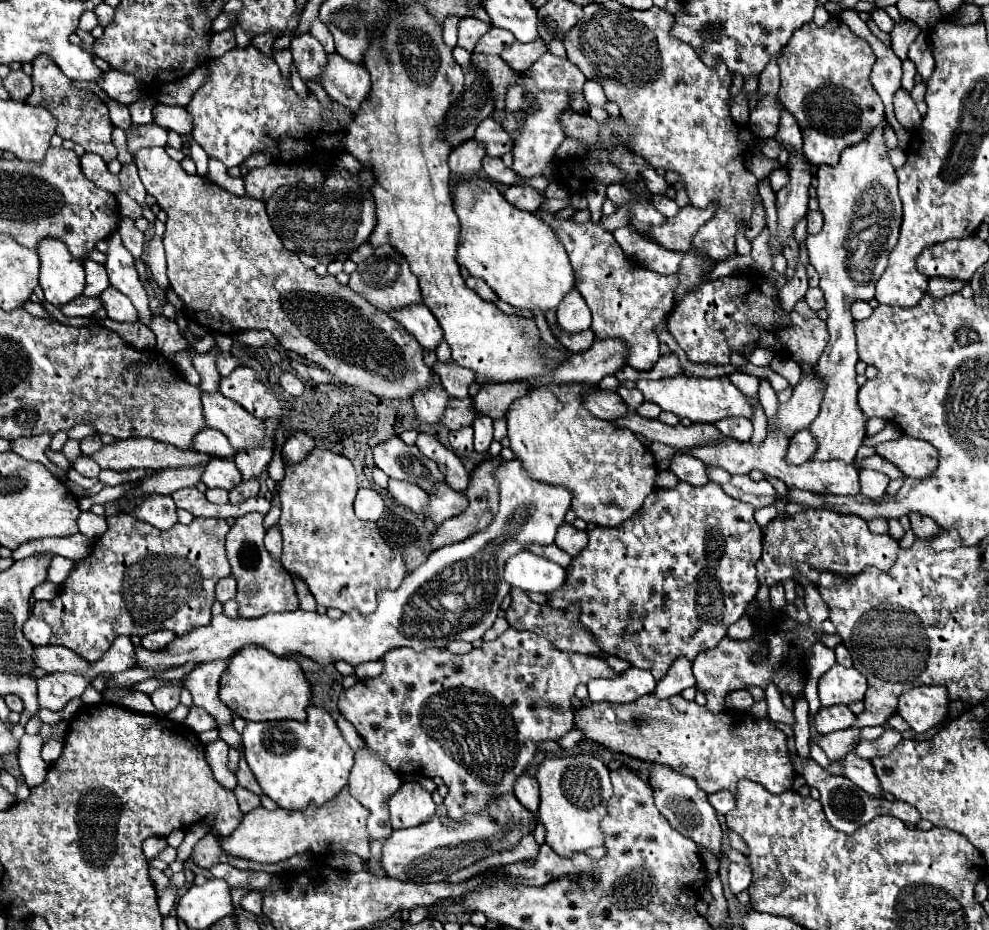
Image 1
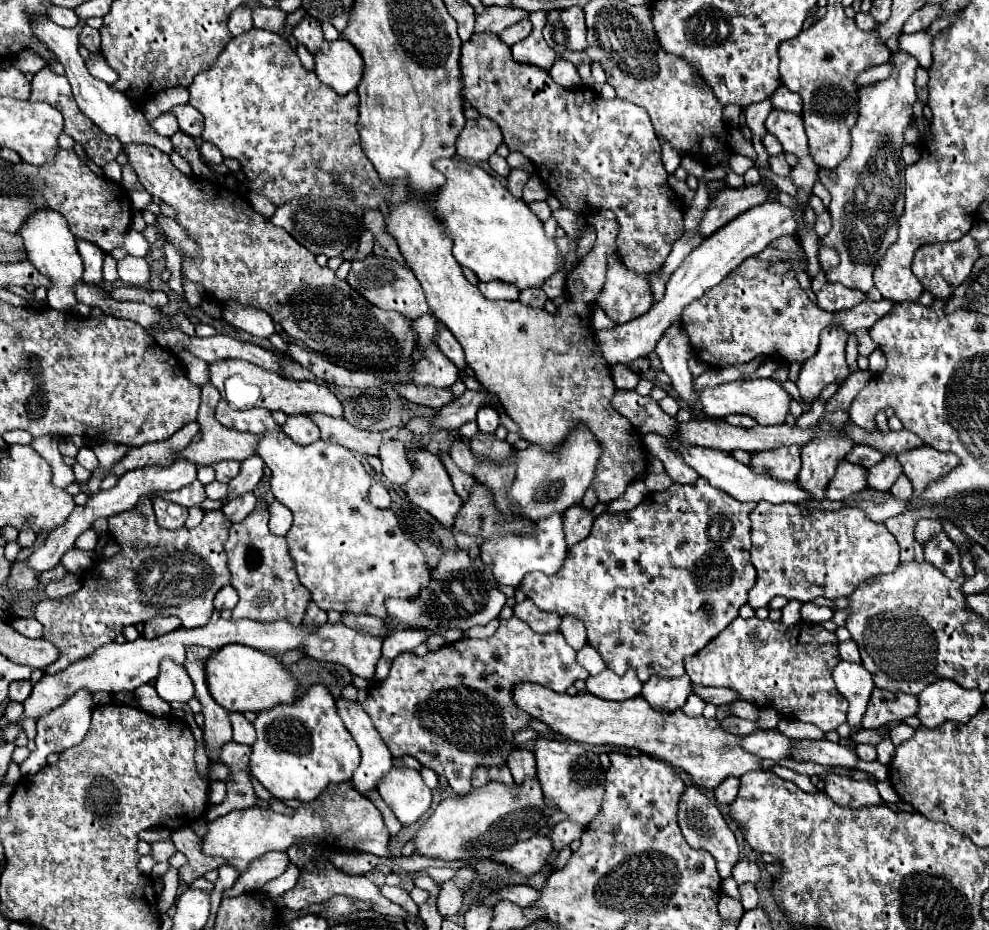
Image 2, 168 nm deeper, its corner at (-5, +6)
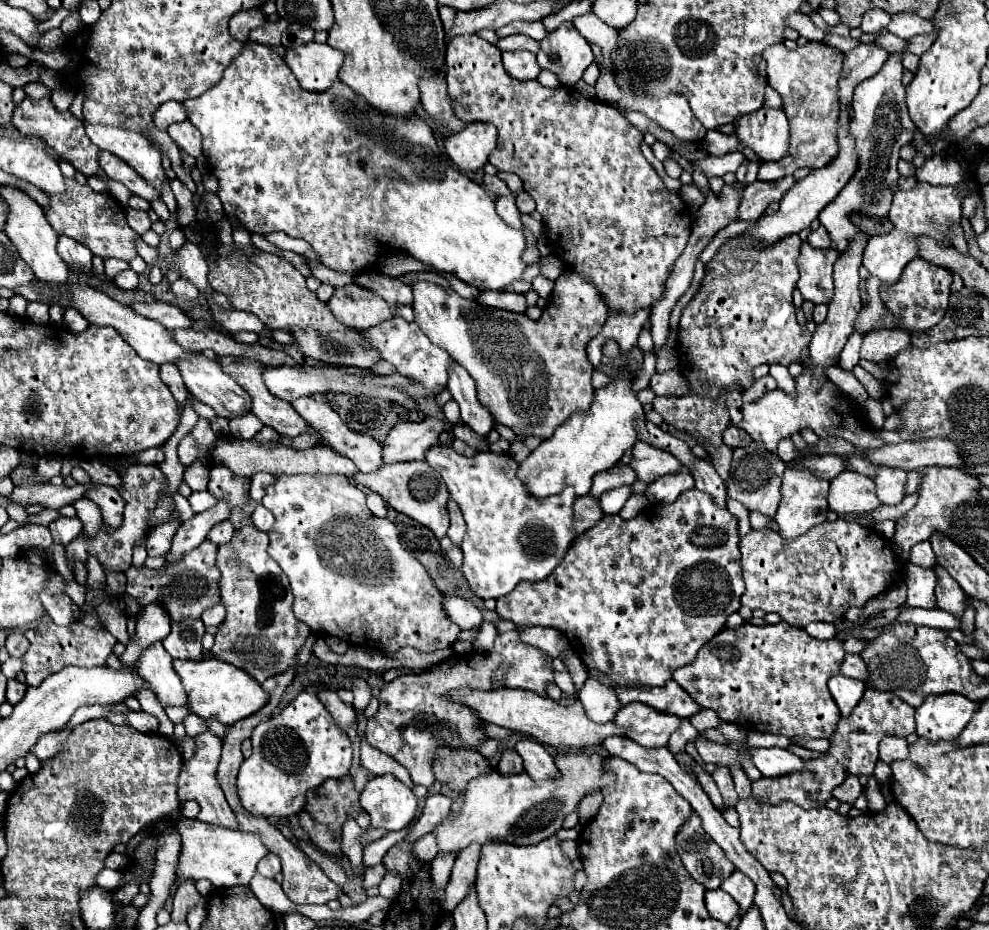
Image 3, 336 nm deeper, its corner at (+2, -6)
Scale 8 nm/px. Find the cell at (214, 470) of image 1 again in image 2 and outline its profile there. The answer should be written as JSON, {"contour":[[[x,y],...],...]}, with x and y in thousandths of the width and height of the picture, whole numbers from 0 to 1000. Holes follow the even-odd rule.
{"contour":[[[222,496],[214,502],[218,506],[218,517],[222,517],[222,519],[233,519],[233,515],[237,515],[243,509],[241,496]]]}

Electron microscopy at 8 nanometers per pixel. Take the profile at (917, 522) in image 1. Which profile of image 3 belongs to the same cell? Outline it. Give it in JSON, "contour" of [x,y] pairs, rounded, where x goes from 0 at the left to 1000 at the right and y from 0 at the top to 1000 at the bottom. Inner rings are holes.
{"contour":[[[951,608],[945,610],[945,616],[947,616],[947,631],[945,631],[947,653],[970,666],[976,657],[976,644],[978,644],[976,635]]]}

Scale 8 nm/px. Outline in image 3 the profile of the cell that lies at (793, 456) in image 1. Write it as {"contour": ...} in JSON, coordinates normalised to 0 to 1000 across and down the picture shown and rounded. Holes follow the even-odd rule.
{"contour":[[[757,476],[755,481],[741,483],[739,511],[735,515],[735,532],[751,541],[757,549],[767,549],[774,556],[782,556],[790,537],[790,511],[794,506],[794,498],[776,483],[765,483],[767,476]]]}

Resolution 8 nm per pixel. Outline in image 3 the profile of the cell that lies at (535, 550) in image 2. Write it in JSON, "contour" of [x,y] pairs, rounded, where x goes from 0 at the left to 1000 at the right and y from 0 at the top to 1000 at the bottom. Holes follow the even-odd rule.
{"contour":[[[438,478],[438,481],[434,481],[434,487],[430,487],[430,496],[448,513],[448,517],[450,517],[450,522],[452,522],[452,526],[454,526],[456,537],[462,539],[462,543],[466,545],[466,552],[468,552],[468,556],[470,556],[472,575],[470,575],[470,580],[468,580],[468,584],[466,584],[466,592],[468,592],[468,608],[466,608],[466,612],[468,612],[470,623],[474,625],[476,635],[478,635],[482,642],[486,642],[486,644],[505,644],[505,642],[513,640],[515,635],[519,635],[525,625],[547,625],[547,623],[551,623],[551,620],[563,610],[563,605],[567,605],[567,601],[573,597],[577,584],[579,584],[581,577],[583,577],[583,573],[579,571],[579,541],[581,541],[579,524],[571,524],[571,528],[567,528],[565,532],[559,532],[559,534],[555,534],[555,537],[539,537],[539,534],[531,528],[531,519],[527,519],[527,515],[523,515],[523,502],[525,502],[525,498],[523,498],[517,489],[513,489],[513,487],[503,489],[503,487],[498,487],[498,485],[486,485],[486,487],[482,487],[480,491],[470,491],[470,489],[464,489],[456,478]]]}

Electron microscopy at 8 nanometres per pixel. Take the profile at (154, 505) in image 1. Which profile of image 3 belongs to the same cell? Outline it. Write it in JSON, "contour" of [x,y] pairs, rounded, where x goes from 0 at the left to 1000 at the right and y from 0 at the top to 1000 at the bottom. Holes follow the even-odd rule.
{"contour":[[[163,562],[161,567],[153,569],[149,575],[149,584],[147,584],[149,597],[151,599],[165,599],[173,588],[173,580],[175,580],[179,567],[181,567],[181,562]]]}

